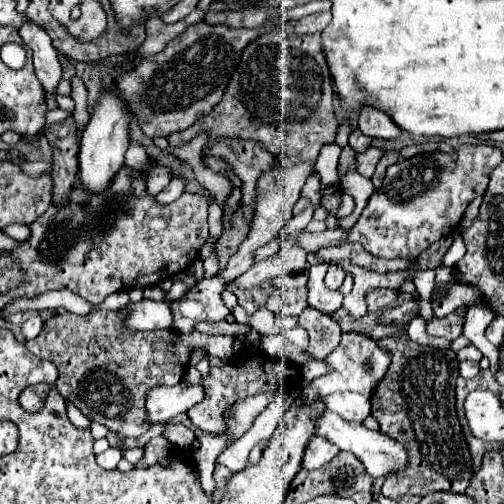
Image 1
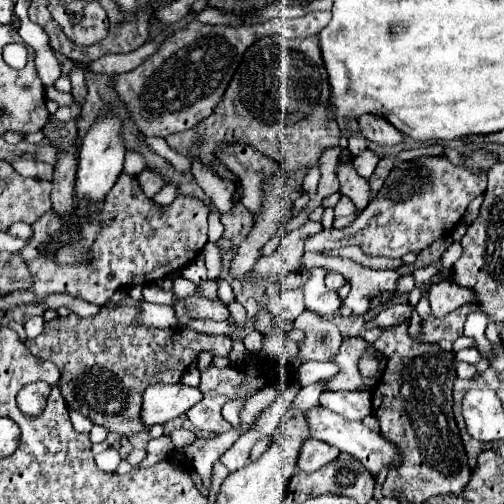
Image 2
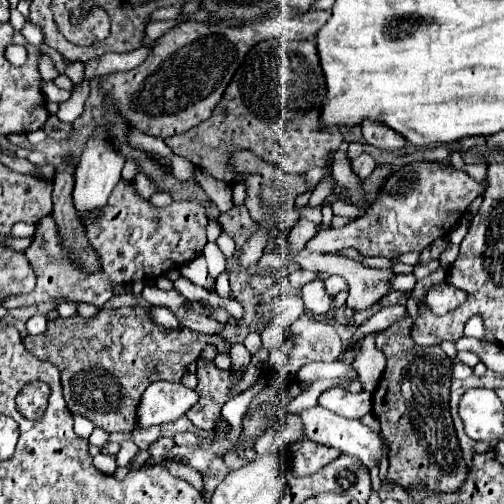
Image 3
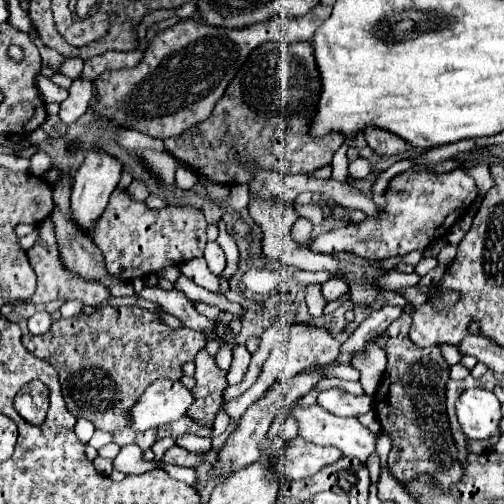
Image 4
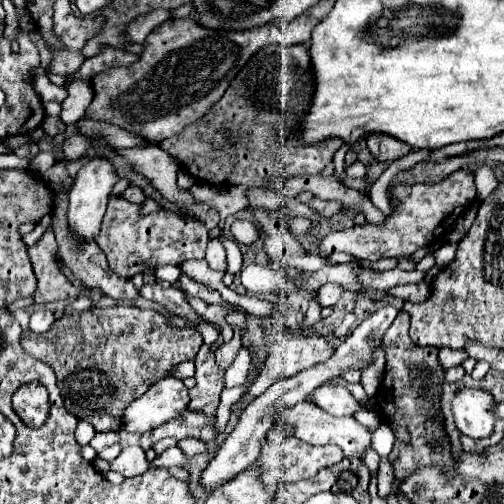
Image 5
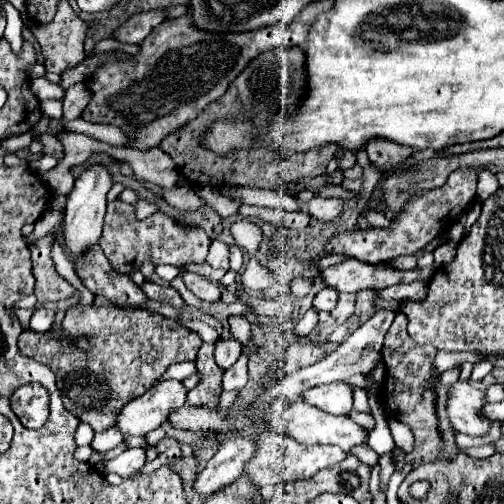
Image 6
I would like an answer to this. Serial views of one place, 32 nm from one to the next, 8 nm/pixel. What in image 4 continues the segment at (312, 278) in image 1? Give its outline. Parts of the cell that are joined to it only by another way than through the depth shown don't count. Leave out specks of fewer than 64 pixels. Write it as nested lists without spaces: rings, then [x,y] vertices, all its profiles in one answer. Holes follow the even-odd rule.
[[[310,284],[306,288],[306,304],[308,304],[308,314],[310,314],[310,320],[316,320],[322,316],[322,310],[326,306],[324,298],[322,298],[322,292],[320,292],[320,284]]]

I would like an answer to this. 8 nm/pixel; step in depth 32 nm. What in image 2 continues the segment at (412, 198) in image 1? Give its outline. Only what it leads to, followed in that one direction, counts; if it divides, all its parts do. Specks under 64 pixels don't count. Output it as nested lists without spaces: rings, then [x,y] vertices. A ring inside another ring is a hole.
[[[480,150],[480,152],[474,152],[470,158],[464,160],[464,166],[458,168],[454,166],[446,156],[440,156],[440,158],[418,158],[418,160],[412,160],[412,162],[404,162],[404,164],[398,164],[390,176],[384,180],[384,186],[382,190],[378,192],[378,196],[358,214],[358,218],[346,226],[346,228],[332,228],[332,230],[322,230],[310,238],[306,238],[304,242],[304,248],[308,252],[324,252],[324,250],[334,250],[334,248],[342,248],[342,246],[360,246],[364,254],[368,256],[386,256],[386,258],[402,258],[404,254],[408,252],[414,252],[418,254],[420,250],[428,248],[434,240],[442,238],[442,236],[448,236],[460,222],[460,218],[464,216],[468,204],[484,194],[486,190],[486,170],[492,166],[492,162],[496,162],[496,158],[492,158],[492,154]],[[474,166],[482,166],[484,172],[480,176],[472,174],[470,168]]]

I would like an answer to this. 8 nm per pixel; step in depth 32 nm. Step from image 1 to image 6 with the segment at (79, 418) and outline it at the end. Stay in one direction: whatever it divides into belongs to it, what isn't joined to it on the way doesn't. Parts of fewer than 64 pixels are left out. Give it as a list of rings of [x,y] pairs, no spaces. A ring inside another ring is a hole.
[[[80,422],[78,430],[76,430],[76,444],[78,446],[88,446],[94,438],[94,430],[86,424],[86,422]]]

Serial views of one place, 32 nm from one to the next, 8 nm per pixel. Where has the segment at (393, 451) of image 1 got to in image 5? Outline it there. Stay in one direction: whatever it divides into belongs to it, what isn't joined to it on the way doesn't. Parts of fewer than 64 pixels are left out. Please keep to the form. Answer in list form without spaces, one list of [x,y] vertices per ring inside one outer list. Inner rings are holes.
[[[298,402],[296,406],[292,408],[282,408],[282,406],[276,406],[276,412],[274,412],[274,426],[282,428],[284,424],[290,424],[292,430],[294,430],[294,436],[306,444],[320,444],[320,446],[326,446],[326,444],[338,444],[346,456],[358,456],[370,446],[370,432],[358,424],[352,416],[342,416],[342,418],[336,418],[328,412],[324,412],[322,408],[314,406],[314,404],[308,404],[308,402]]]

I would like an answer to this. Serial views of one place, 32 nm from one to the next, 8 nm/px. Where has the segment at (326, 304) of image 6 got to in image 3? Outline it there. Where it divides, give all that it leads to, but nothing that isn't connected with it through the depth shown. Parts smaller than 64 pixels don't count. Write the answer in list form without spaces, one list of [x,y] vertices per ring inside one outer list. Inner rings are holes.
[[[330,276],[330,278],[324,282],[324,290],[326,290],[328,296],[336,296],[338,292],[342,292],[342,290],[346,290],[346,288],[348,288],[348,284],[346,284],[346,280],[344,280],[342,276]]]

